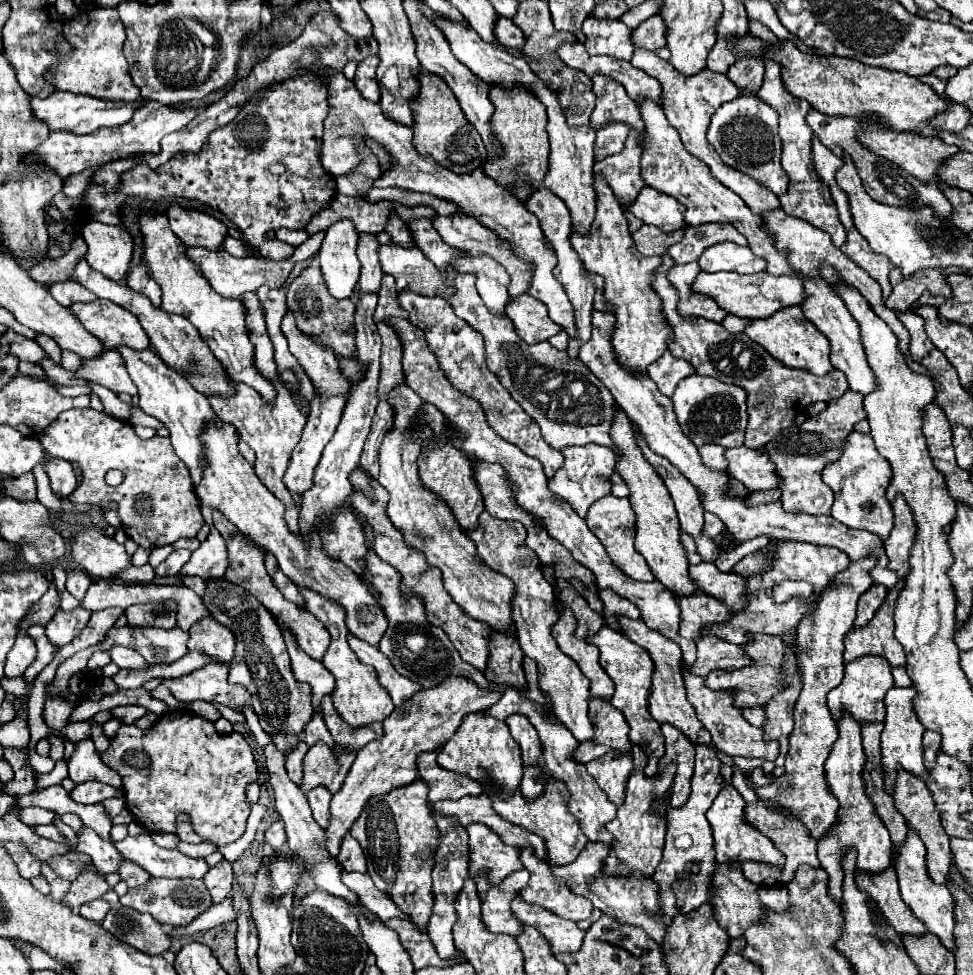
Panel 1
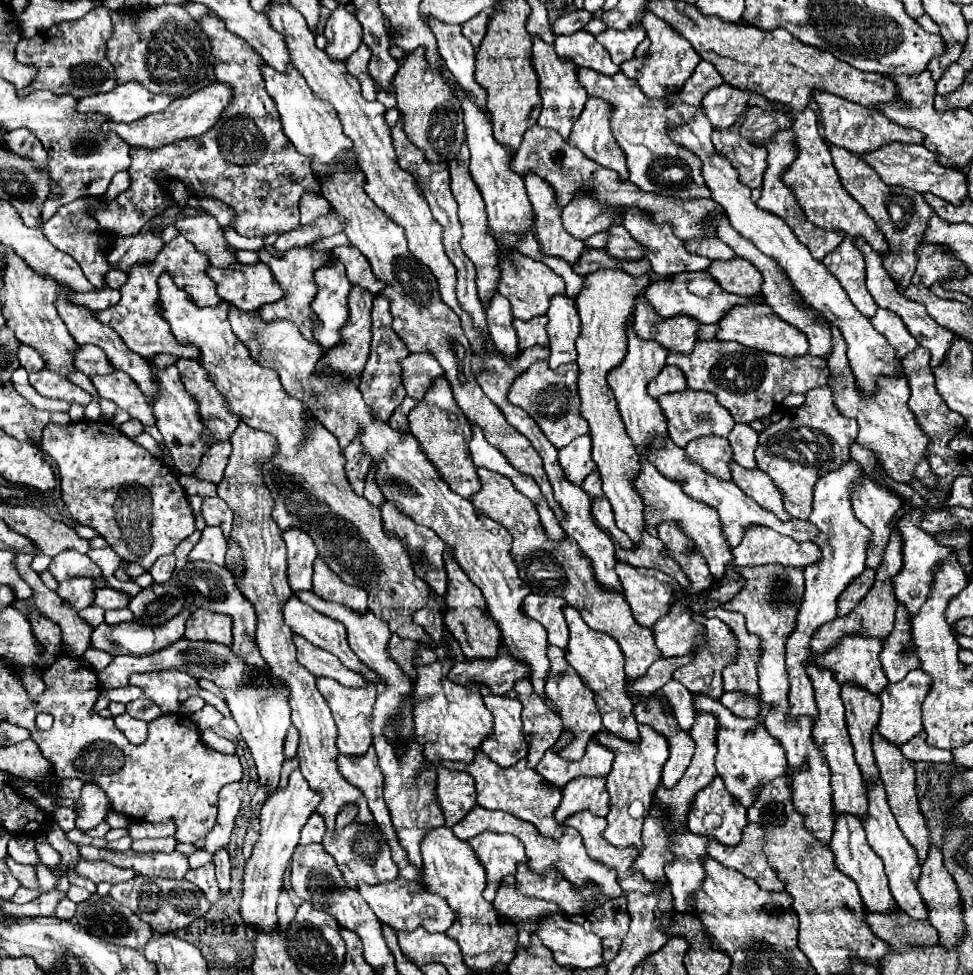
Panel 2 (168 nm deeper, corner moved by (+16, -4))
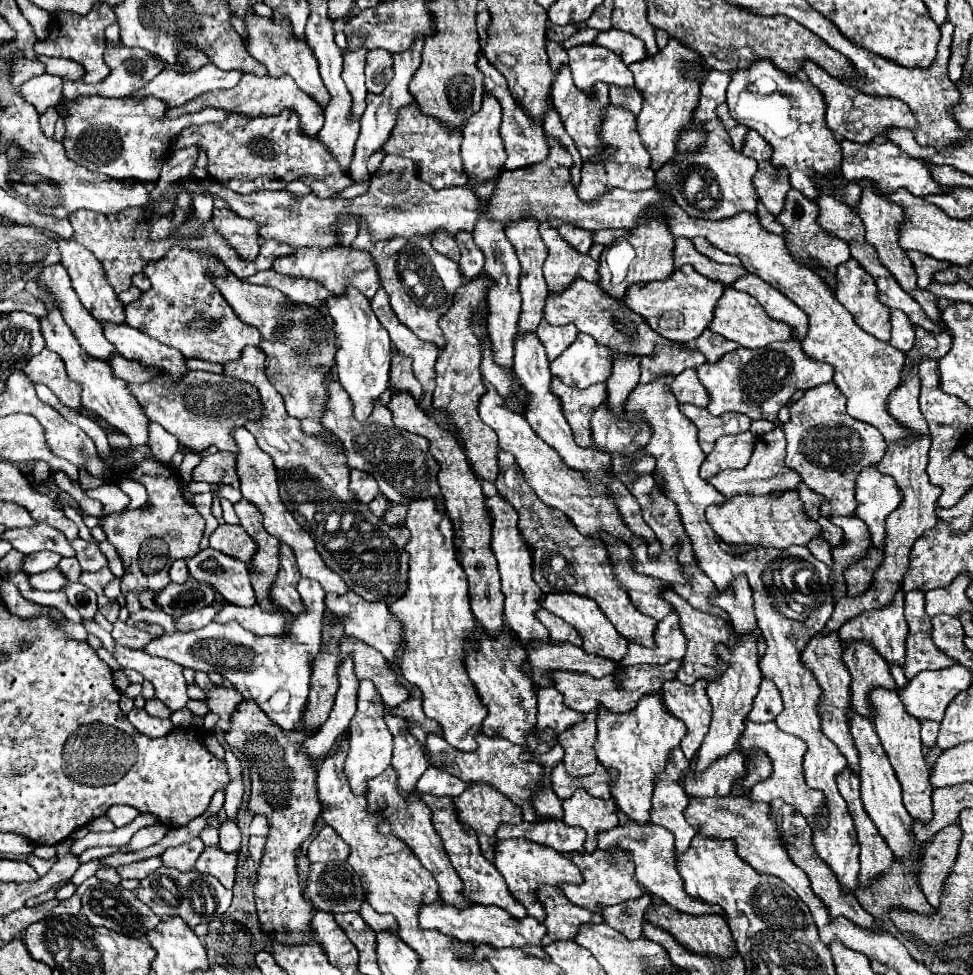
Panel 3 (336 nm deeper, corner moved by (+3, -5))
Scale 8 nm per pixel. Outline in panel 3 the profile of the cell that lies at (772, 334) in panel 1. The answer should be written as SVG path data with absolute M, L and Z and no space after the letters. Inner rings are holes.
M729 286L725 290L725 296L721 296L721 300L717 302L715 308L715 318L709 324L709 330L725 336L727 340L737 342L739 346L745 348L763 348L767 344L773 342L787 342L787 340L795 340L793 338L793 328L785 322L777 322L773 320L759 304L757 300L753 300L749 294L745 292L737 292L733 286Z

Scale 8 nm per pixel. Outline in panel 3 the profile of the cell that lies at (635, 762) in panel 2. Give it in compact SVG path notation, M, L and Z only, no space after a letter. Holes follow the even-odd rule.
M657 692L645 696L645 700L641 700L631 712L597 714L595 754L605 768L615 768L619 772L611 796L615 798L619 812L637 824L651 824L651 796L657 786L657 774L665 772L673 748L677 748L687 734L685 724L675 716L669 716L663 708L661 694Z

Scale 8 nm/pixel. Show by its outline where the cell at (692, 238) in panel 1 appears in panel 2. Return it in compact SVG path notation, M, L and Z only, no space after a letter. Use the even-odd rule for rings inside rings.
M690 239L684 243L684 247L690 251L690 253L698 253L698 255L704 255L708 259L720 259L720 261L728 261L732 259L732 249L722 243L720 239Z

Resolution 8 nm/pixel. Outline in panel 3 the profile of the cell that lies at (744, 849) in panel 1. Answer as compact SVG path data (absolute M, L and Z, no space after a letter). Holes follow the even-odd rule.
M733 750L733 754L723 756L709 768L709 772L701 772L701 776L693 776L693 768L689 768L687 778L683 780L683 788L689 798L709 798L709 796L729 796L733 784L747 774L745 756Z

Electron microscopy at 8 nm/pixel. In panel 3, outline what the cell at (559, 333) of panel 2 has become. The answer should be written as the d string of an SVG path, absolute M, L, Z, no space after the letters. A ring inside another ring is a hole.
M579 334L577 340L557 358L551 362L551 374L559 376L565 384L587 388L595 382L605 382L611 372L611 348L605 348L603 344L595 342L589 334Z

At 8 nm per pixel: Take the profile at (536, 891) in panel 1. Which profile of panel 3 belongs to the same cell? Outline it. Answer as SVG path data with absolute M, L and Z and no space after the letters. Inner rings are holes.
M595 850L593 854L587 854L587 856L581 856L577 852L573 854L573 862L581 864L583 882L581 884L565 882L565 884L557 884L557 886L563 890L563 894L575 906L581 906L581 908L591 910L591 912L601 912L607 906L613 906L617 902L625 902L631 898L639 898L643 894L643 888L637 888L637 882L633 880L633 864L629 864L629 856L621 858L621 852L615 852L617 864L611 864L609 856L611 854L605 850Z

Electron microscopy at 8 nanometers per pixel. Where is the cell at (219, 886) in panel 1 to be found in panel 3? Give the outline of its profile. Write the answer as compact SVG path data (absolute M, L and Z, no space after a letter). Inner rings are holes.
M205 848L195 864L195 870L215 876L227 890L231 890L235 884L235 866L237 856L227 856L227 852L221 852L221 848Z

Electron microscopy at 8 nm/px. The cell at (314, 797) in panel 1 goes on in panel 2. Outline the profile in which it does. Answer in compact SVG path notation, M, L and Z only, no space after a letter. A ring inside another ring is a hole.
M312 813L308 823L302 829L300 835L300 845L310 845L310 843L322 843L322 837L326 833L326 823L324 819L320 819L318 813Z

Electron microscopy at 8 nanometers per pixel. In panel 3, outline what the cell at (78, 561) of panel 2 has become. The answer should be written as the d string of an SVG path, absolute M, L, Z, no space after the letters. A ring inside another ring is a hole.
M81 538L71 542L73 550L75 550L75 558L81 564L83 572L97 572L103 566L107 566L107 558L101 554L99 546L95 542L85 542Z

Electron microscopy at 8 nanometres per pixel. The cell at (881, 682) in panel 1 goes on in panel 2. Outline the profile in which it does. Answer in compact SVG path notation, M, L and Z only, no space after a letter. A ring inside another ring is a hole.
M846 635L844 639L840 639L836 647L832 647L832 651L826 651L824 655L816 655L816 663L820 667L832 669L840 683L850 681L850 683L866 687L870 693L880 693L888 685L884 669L880 667L882 645L884 645L882 639L872 639L866 635Z

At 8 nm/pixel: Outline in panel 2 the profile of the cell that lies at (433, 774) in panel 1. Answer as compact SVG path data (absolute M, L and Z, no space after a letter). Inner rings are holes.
M442 765L434 767L438 773L438 803L442 809L442 815L446 819L446 827L454 827L460 823L468 811L476 805L476 783L466 773L448 771Z

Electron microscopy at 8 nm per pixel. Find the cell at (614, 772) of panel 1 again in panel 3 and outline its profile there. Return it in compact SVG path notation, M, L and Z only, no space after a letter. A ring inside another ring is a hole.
M585 788L563 800L563 822L567 826L581 826L587 832L585 850L591 854L597 848L597 832L619 824L615 800L601 800L591 796Z

